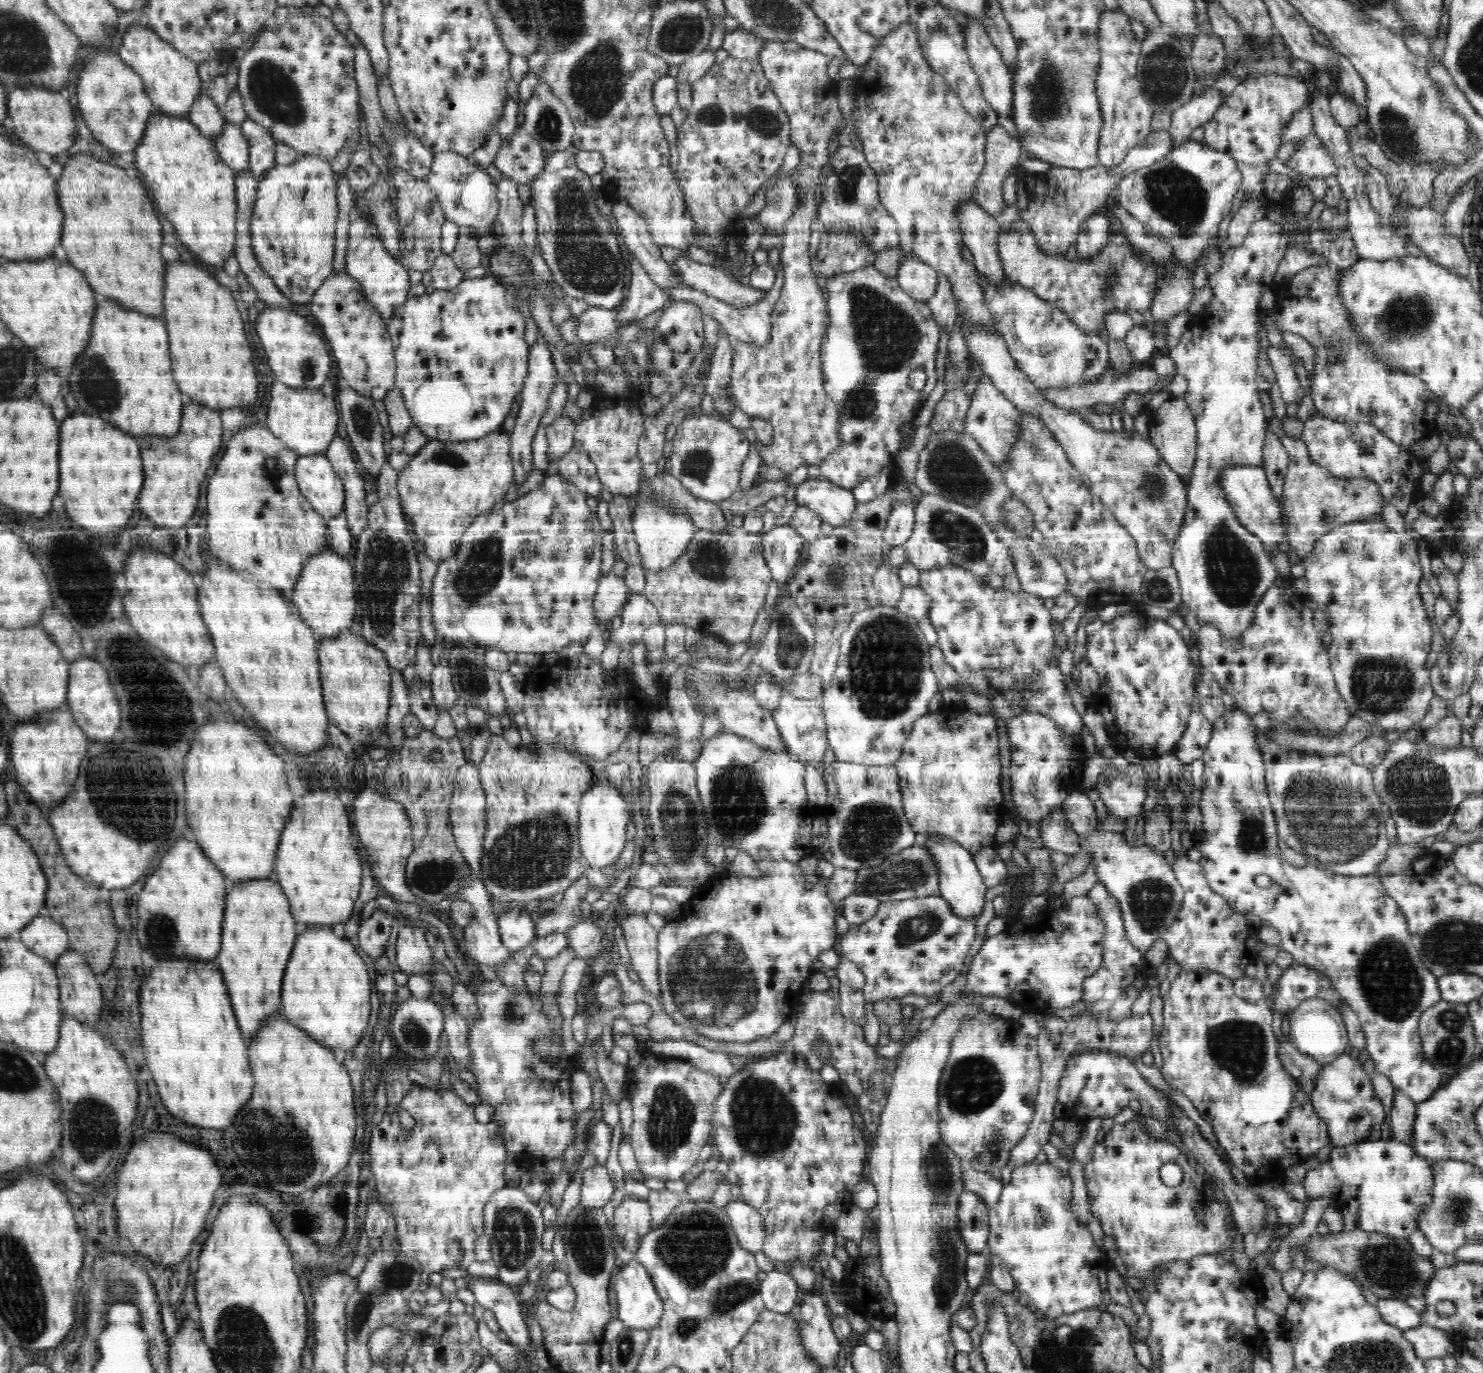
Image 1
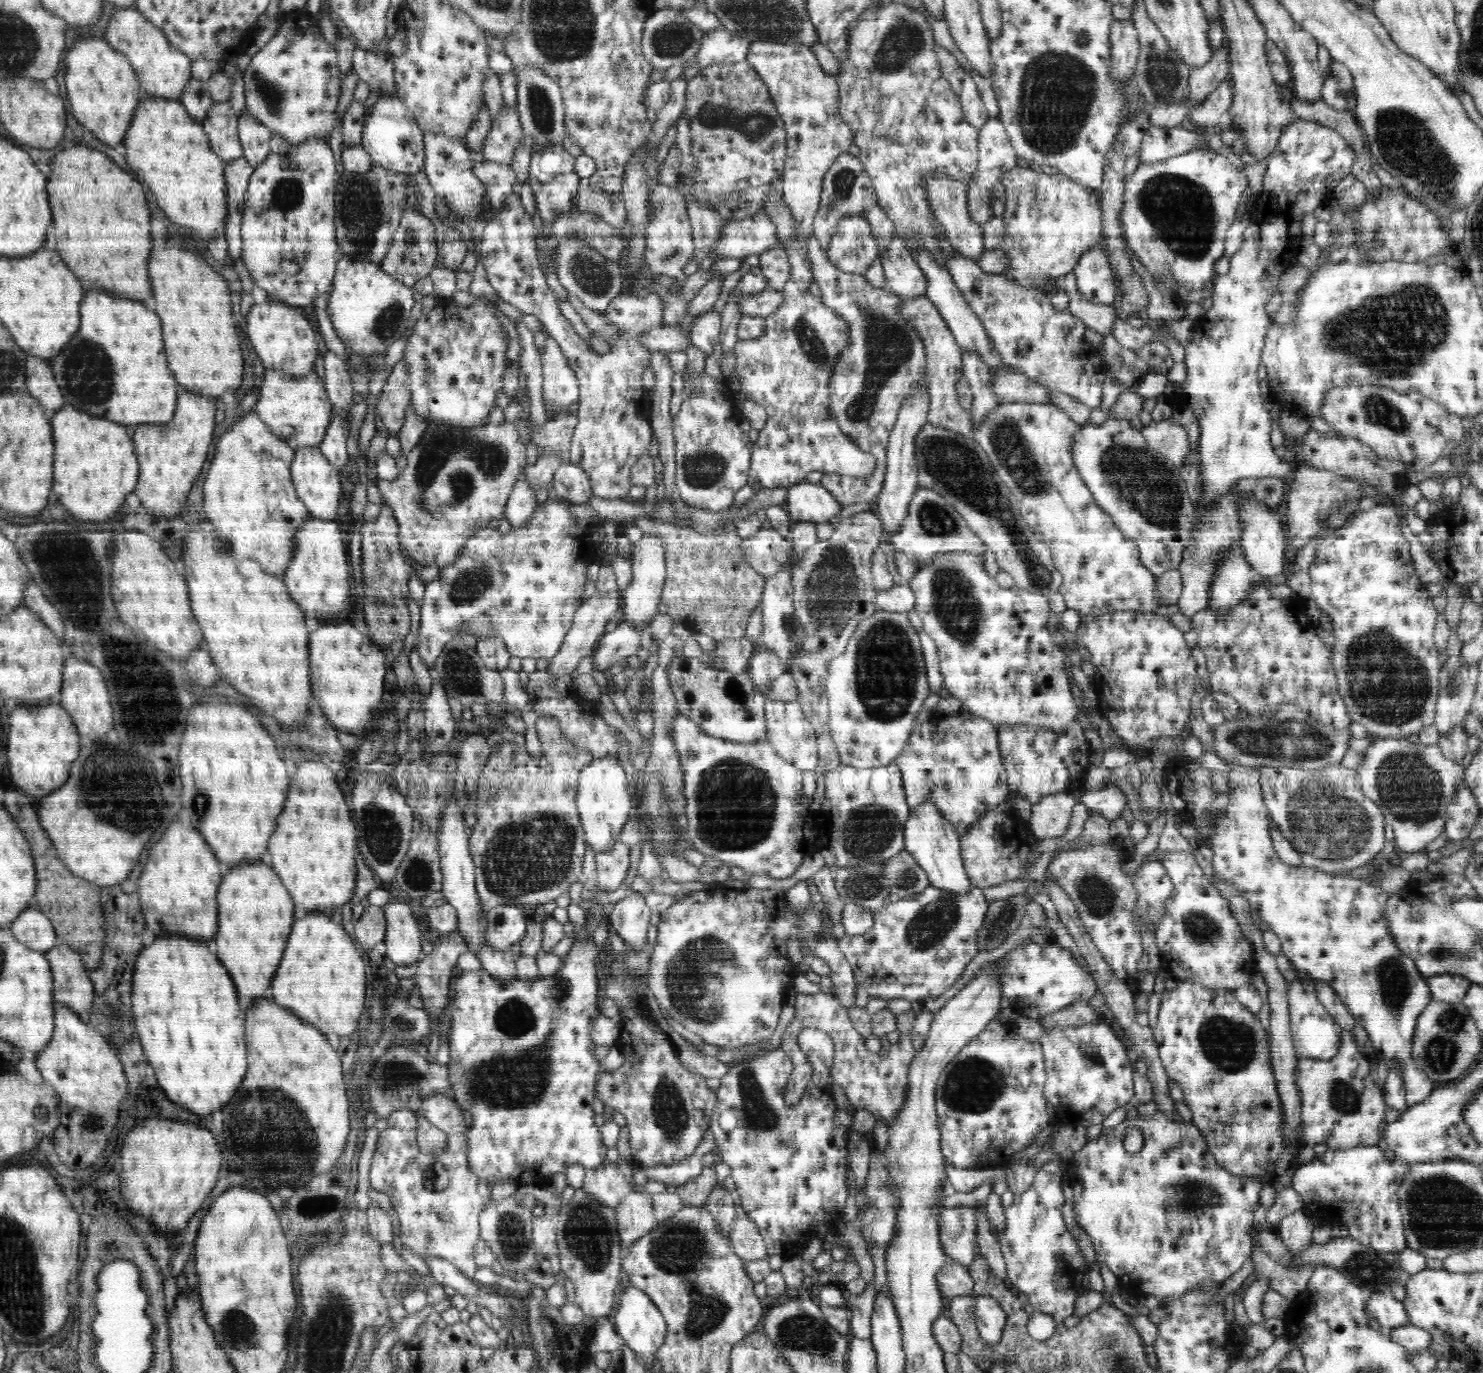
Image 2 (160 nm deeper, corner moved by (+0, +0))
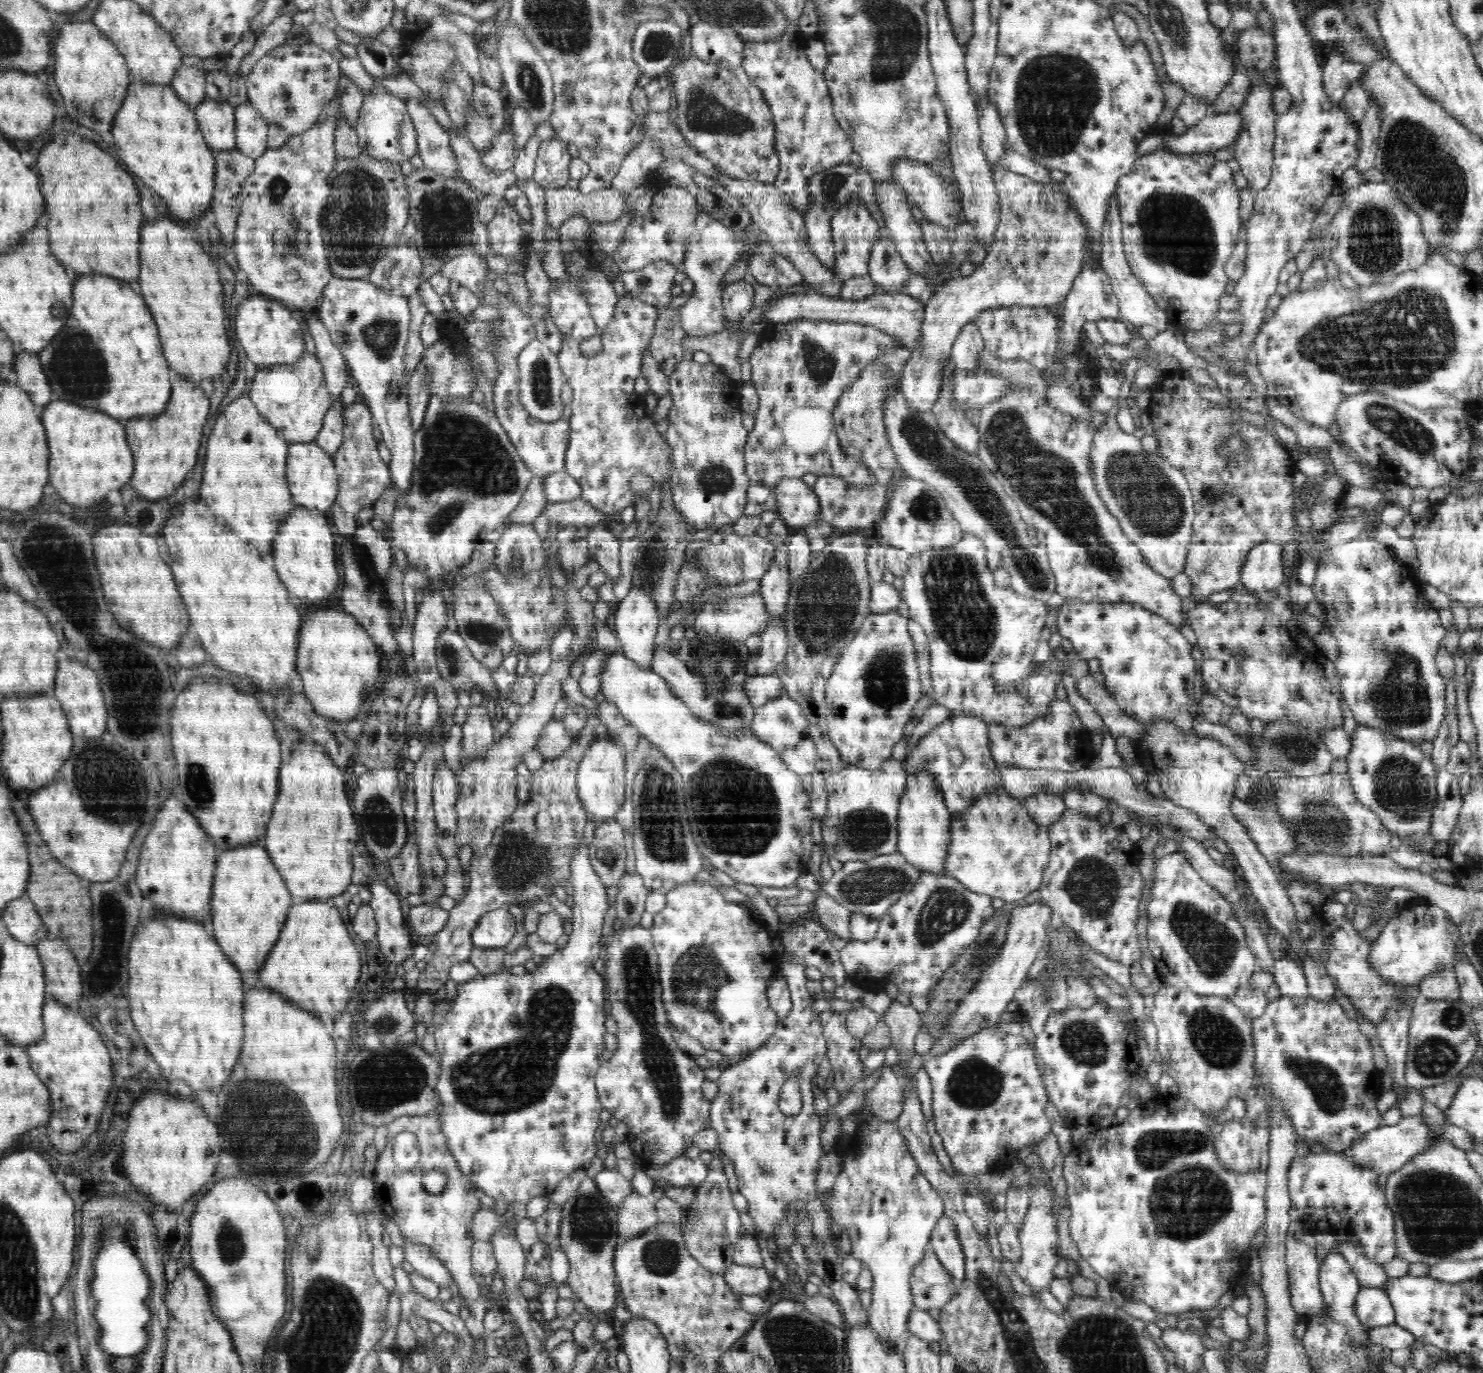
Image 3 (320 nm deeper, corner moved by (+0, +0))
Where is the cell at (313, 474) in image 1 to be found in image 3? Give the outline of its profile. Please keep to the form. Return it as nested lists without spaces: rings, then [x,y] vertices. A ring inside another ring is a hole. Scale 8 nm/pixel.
[[[315,442],[290,443],[286,477],[294,504],[323,513],[331,508],[339,492],[339,476],[331,456]]]

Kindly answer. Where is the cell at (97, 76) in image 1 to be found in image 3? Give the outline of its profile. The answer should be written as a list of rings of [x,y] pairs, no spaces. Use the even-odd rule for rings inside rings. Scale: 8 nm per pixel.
[[[68,22],[62,25],[58,38],[56,38],[53,64],[53,77],[64,101],[64,115],[97,133],[109,134],[109,130],[113,125],[112,122],[114,122],[118,110],[123,105],[128,85],[132,81],[126,59],[117,50],[117,47],[106,35],[102,34],[101,30],[93,22],[88,22],[88,24],[86,22]]]

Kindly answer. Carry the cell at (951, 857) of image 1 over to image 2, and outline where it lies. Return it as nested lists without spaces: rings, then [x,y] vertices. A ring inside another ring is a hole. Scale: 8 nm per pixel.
[[[924,801],[916,808],[910,807],[904,828],[905,850],[912,854],[917,864],[925,870],[933,887],[960,894],[967,893],[973,887],[961,859],[961,835],[936,809],[932,801]]]

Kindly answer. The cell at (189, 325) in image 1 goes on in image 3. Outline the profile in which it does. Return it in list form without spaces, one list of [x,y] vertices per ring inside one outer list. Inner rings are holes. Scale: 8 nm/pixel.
[[[156,218],[146,222],[140,232],[140,278],[138,284],[142,290],[145,303],[148,304],[158,332],[162,340],[162,350],[168,360],[168,366],[174,368],[178,374],[184,374],[188,380],[198,382],[204,378],[213,380],[232,373],[232,346],[224,327],[224,298],[222,284],[218,277],[218,269],[210,255],[202,250],[202,245],[196,240],[196,231],[192,226],[180,226],[173,218]]]

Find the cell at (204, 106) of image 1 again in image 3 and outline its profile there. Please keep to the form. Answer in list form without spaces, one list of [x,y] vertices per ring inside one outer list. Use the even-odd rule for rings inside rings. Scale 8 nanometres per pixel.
[[[180,65],[169,84],[176,91],[180,100],[188,103],[192,109],[206,99],[205,73],[202,69],[192,65]]]

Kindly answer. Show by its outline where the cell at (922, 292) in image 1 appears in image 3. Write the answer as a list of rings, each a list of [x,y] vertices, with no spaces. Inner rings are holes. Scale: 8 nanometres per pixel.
[[[892,239],[875,242],[868,260],[868,274],[874,284],[885,292],[898,292],[910,273]]]

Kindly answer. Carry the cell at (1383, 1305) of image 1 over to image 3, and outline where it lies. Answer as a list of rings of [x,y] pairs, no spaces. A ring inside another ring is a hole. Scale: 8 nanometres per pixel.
[[[1361,1287],[1356,1295],[1355,1313],[1370,1329],[1395,1323],[1394,1307],[1384,1288]]]

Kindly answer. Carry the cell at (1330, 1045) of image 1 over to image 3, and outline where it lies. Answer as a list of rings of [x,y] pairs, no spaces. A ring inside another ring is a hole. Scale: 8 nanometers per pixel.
[[[1289,955],[1274,961],[1273,975],[1281,995],[1290,997],[1295,1004],[1305,1004],[1311,996],[1302,966]]]

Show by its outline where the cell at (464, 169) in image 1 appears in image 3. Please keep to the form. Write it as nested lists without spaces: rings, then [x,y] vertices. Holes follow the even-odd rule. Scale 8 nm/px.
[[[417,99],[405,101],[416,129],[418,153],[424,166],[434,173],[459,178],[458,163],[449,143],[449,133]]]

